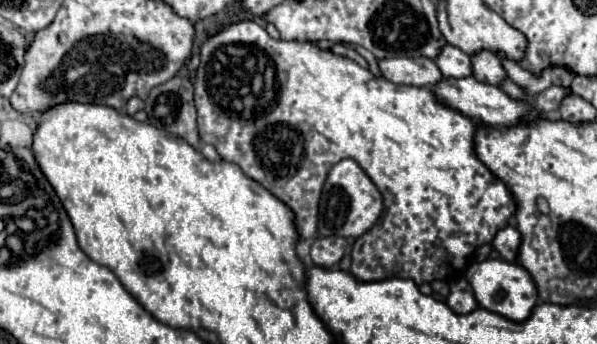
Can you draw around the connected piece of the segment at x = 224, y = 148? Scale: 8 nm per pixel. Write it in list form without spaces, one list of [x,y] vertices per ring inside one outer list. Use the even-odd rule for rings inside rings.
[[[251,20],[229,24],[225,30],[221,30],[217,36],[209,38],[201,46],[201,66],[197,68],[197,76],[195,76],[195,108],[197,108],[197,122],[199,122],[201,140],[205,144],[213,144],[223,160],[237,164],[249,178],[263,184],[275,198],[279,198],[281,202],[285,202],[291,208],[291,212],[295,214],[295,226],[297,226],[297,232],[299,232],[299,240],[307,240],[307,238],[313,238],[317,234],[317,212],[319,212],[321,188],[323,188],[331,167],[335,166],[339,160],[343,160],[343,156],[349,156],[349,158],[353,156],[353,160],[359,162],[359,166],[367,172],[367,176],[375,182],[375,186],[383,194],[385,214],[371,228],[371,232],[367,230],[353,244],[351,274],[357,280],[369,282],[369,280],[383,280],[383,278],[393,278],[395,276],[395,278],[413,278],[415,284],[421,286],[423,282],[457,278],[465,270],[465,258],[469,258],[475,252],[477,246],[491,244],[497,230],[505,228],[509,224],[509,218],[517,210],[517,204],[515,204],[515,198],[513,198],[511,190],[477,158],[475,142],[473,142],[477,126],[479,126],[477,120],[467,118],[465,114],[441,104],[431,88],[415,88],[415,86],[393,84],[393,82],[385,80],[383,76],[371,74],[367,68],[361,68],[353,60],[349,60],[345,56],[337,56],[329,50],[321,50],[311,42],[275,40],[267,34],[267,30],[263,26],[259,26],[257,22],[251,22]]]

